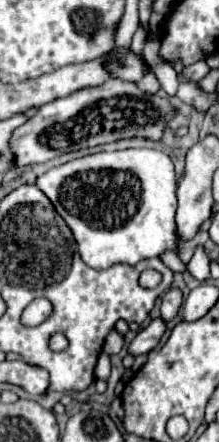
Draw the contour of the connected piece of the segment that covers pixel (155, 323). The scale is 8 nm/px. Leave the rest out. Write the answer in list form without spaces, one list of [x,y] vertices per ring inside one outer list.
[[[161,318],[151,320],[151,324],[147,328],[143,328],[135,336],[135,340],[129,344],[129,354],[139,356],[139,354],[151,352],[157,346],[157,342],[161,340],[161,336],[163,336],[165,330],[167,330],[167,322],[165,320],[161,320]]]

